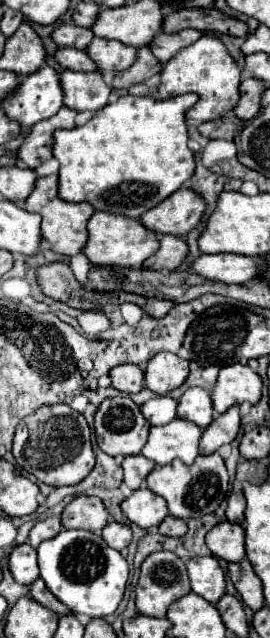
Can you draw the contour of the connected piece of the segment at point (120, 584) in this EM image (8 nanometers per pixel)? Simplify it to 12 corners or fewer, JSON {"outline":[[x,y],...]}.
{"outline":[[101,533],[37,547],[41,579],[71,613],[107,617],[129,567]]}

